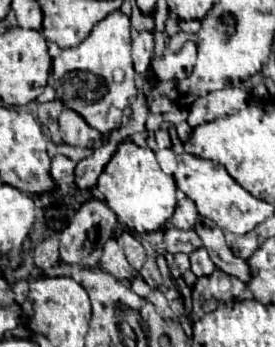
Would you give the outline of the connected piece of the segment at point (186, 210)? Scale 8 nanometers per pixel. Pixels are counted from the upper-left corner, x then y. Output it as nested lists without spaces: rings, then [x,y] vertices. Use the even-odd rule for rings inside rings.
[[[178,190],[176,213],[172,217],[172,225],[176,229],[194,229],[196,221],[198,221],[196,205],[182,191]]]

